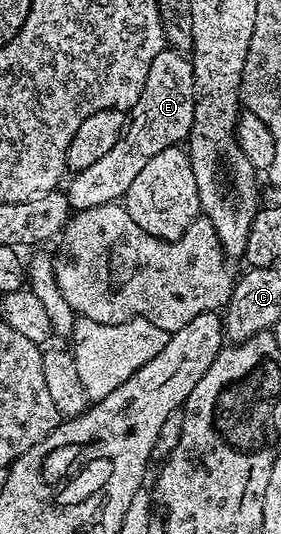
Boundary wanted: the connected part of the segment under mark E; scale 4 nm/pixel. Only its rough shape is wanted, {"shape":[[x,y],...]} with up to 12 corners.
{"shape":[[160,52],[122,138],[70,182],[71,207],[125,199],[152,156],[185,143],[194,64]]}

